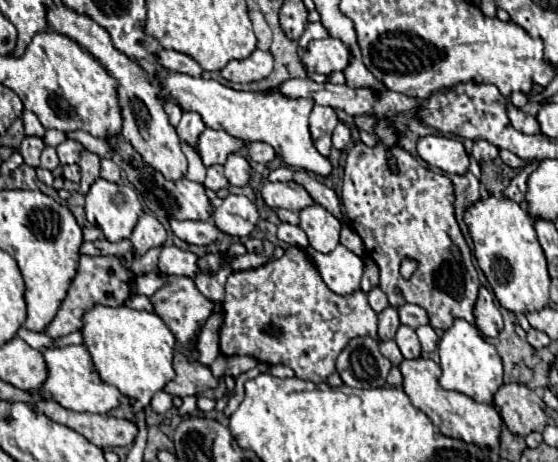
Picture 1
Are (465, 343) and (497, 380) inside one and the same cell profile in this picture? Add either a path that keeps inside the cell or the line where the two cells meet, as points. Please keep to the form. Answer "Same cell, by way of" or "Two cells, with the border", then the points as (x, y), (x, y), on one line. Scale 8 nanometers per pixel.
Same cell, by way of (483, 358), (498, 372)

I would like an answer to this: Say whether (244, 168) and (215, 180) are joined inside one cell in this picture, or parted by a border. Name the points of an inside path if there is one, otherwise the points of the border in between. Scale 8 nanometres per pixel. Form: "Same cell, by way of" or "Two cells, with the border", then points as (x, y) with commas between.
Two cells, with the border (224, 165), (224, 174), (225, 177), (227, 177), (227, 179), (229, 180), (230, 186)

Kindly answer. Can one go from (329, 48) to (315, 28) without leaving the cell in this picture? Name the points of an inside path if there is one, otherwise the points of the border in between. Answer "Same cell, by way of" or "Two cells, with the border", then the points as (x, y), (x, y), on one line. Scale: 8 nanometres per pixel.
Two cells, with the border (300, 49), (307, 47), (309, 41), (324, 39), (329, 36)

